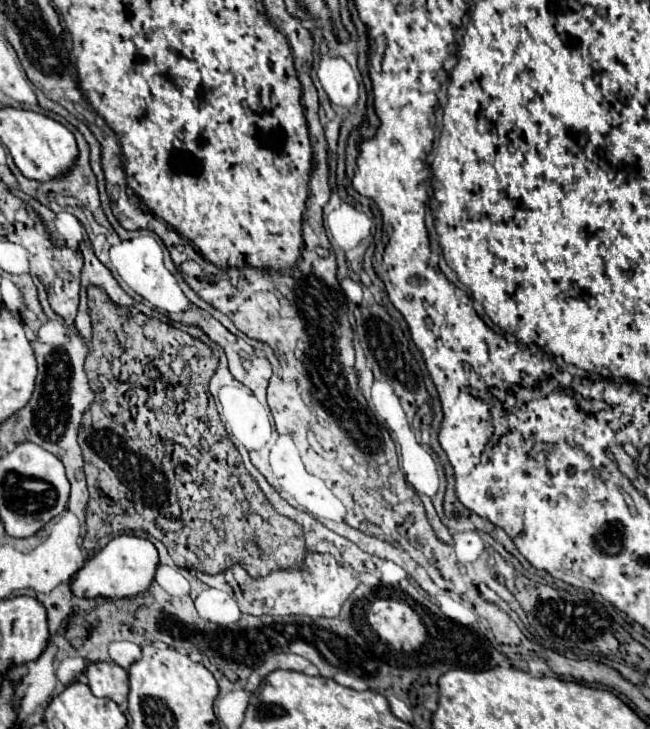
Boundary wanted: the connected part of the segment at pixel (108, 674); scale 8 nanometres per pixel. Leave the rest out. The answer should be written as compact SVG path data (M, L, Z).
M94 661L86 669L88 687L96 697L108 697L118 705L128 697L128 671L116 663Z

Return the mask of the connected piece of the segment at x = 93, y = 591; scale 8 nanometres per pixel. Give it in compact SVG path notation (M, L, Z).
M120 535L112 539L104 549L100 549L96 555L92 555L72 577L70 589L76 597L130 597L134 593L142 593L142 589L148 589L154 571L158 565L158 553L154 545L148 539L140 539L134 535Z

